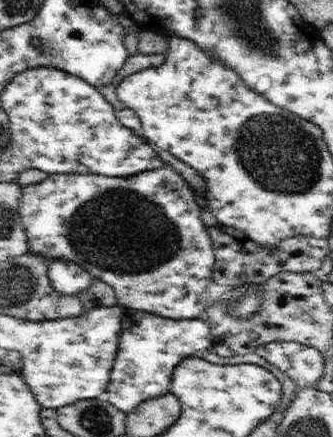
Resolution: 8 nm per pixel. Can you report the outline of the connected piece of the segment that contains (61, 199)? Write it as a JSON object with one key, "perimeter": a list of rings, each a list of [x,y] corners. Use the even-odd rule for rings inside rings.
{"perimeter":[[[164,165],[158,170],[150,170],[147,173],[136,173],[130,176],[108,177],[96,174],[49,174],[40,183],[34,183],[22,188],[22,199],[19,201],[20,217],[28,238],[29,251],[38,256],[44,256],[47,261],[64,260],[79,264],[94,278],[108,283],[115,291],[117,305],[124,308],[145,311],[165,318],[194,319],[198,318],[204,309],[204,303],[208,299],[206,285],[213,281],[213,268],[215,265],[214,246],[208,233],[207,226],[200,218],[201,207],[196,202],[196,191],[182,178],[172,166]]]}

